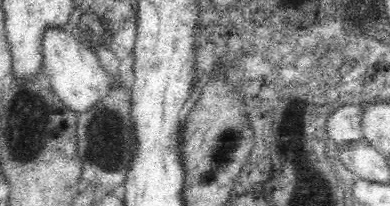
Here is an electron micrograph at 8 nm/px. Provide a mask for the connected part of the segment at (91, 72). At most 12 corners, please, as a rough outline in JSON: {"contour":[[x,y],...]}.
{"contour":[[65,30],[45,33],[43,72],[84,114],[109,97],[107,70]]}

